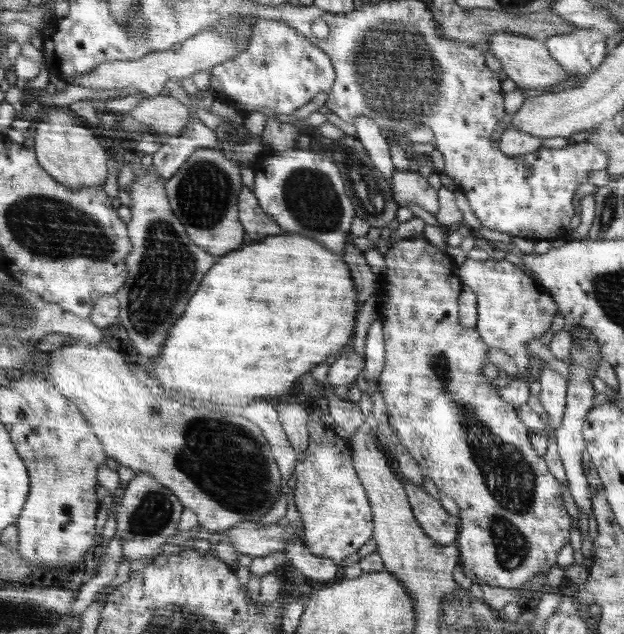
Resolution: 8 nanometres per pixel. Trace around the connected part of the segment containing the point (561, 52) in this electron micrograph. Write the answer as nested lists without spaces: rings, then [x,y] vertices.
[[[578,28],[569,34],[555,34],[546,41],[550,54],[573,75],[589,75],[605,60],[606,34],[592,28]]]

